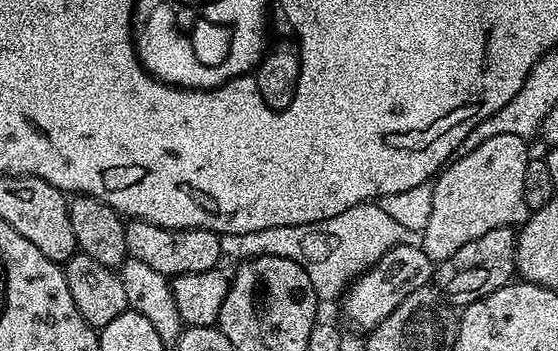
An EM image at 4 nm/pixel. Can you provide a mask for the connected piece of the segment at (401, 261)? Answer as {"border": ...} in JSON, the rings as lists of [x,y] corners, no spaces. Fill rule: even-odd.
{"border":[[[421,247],[388,250],[388,254],[384,254],[380,262],[376,262],[369,270],[362,273],[345,293],[341,301],[342,312],[356,327],[363,330],[372,329],[381,320],[388,318],[388,314],[392,314],[392,310],[396,310],[396,306],[400,306],[400,302],[404,302],[404,298],[408,298],[408,294],[412,294],[414,288],[423,287],[424,282],[429,281],[426,279],[429,276],[431,279],[435,272],[435,261],[429,260]]]}

